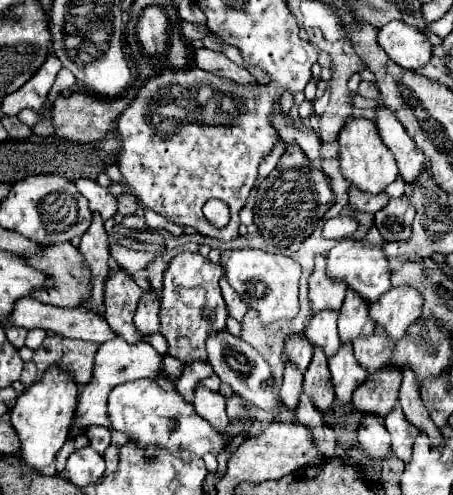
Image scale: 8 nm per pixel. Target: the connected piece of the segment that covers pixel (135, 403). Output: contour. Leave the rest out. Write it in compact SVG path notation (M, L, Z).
M135 380L119 384L111 390L107 400L107 412L111 420L111 430L123 432L127 438L135 440L139 448L149 446L169 450L169 452L191 452L203 456L207 452L217 454L225 446L225 436L221 436L207 420L203 420L191 402L187 402L175 388L171 380Z

